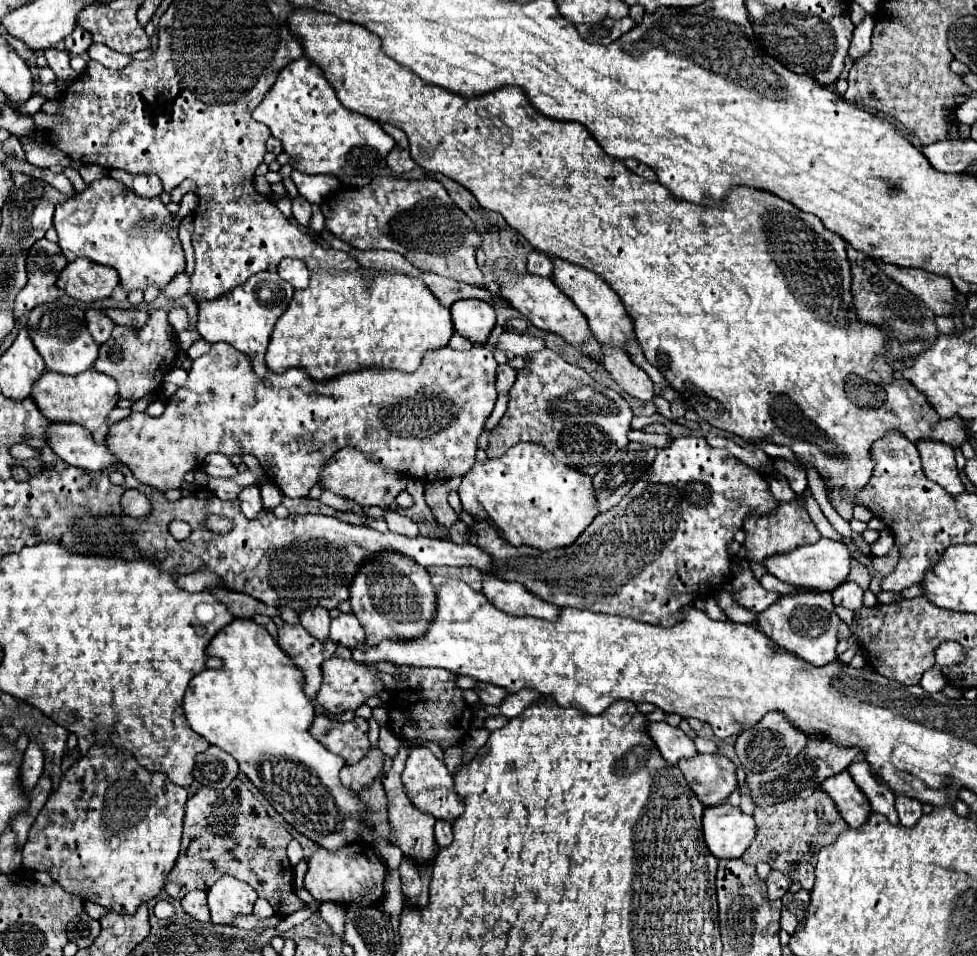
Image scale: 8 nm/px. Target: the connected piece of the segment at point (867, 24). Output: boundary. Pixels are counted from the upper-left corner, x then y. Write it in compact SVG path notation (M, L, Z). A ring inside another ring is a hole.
M867 15L865 21L855 27L855 33L853 33L853 39L851 39L851 47L849 47L849 57L853 61L865 57L871 51L871 33L873 33L873 27L875 27L875 21L873 21L871 15Z

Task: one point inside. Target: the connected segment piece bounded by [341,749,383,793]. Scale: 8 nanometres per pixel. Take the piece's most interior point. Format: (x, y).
(357, 777)

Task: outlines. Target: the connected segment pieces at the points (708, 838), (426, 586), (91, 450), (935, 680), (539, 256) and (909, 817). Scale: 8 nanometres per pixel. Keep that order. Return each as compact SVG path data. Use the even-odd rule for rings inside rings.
M707 807L703 813L703 839L717 859L741 857L755 839L757 825L739 807Z
M395 553L379 555L377 561L369 561L361 567L349 591L349 603L361 627L365 629L367 645L377 645L385 639L407 641L423 637L429 631L431 621L435 621L437 591L431 585L427 569L423 569L409 557Z
M51 423L47 427L47 443L65 463L87 471L103 471L117 463L107 445L97 445L91 433L81 425Z
M933 667L925 671L925 679L921 681L921 685L927 693L935 693L935 691L943 691L943 687L947 685L947 679L939 667Z
M531 251L527 257L527 271L533 275L541 275L541 277L553 277L553 263L549 255L541 251Z
M899 795L897 797L897 813L899 813L903 827L913 827L921 819L923 809L917 799L909 799L905 795Z

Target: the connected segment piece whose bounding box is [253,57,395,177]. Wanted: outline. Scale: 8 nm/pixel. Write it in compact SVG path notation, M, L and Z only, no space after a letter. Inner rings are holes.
M299 57L295 61L291 61L277 77L275 85L269 89L269 93L265 95L265 99L261 101L261 105L253 111L253 119L265 123L271 129L271 135L277 137L283 143L283 151L291 157L291 167L301 171L301 173L309 173L309 175L319 175L319 173L327 173L327 175L369 175L375 177L379 175L385 167L385 157L387 153L393 149L393 139L381 129L379 123L375 123L373 119L349 111L341 105L341 101L337 99L333 87L329 85L329 81L325 79L323 71L305 57Z

